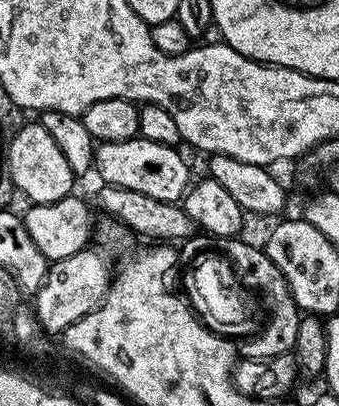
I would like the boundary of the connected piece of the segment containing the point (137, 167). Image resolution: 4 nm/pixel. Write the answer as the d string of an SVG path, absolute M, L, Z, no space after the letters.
M140 136L121 143L105 141L96 148L93 169L96 174L99 172L103 185L125 187L129 191L141 191L141 195L149 195L149 199L179 203L193 181L187 161L179 151L176 146L153 143Z

